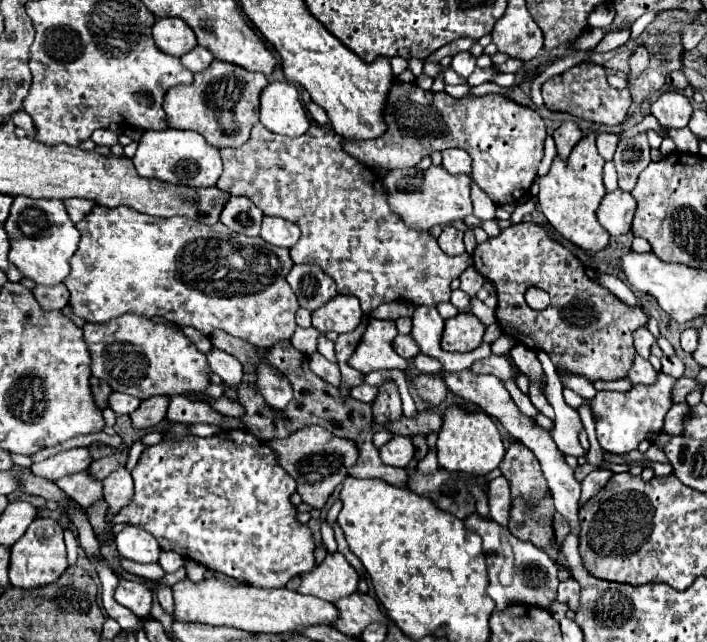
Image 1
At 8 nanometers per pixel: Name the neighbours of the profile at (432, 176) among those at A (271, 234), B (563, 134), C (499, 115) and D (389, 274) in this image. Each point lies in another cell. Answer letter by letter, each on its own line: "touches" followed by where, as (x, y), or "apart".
A: apart
B: apart
C: touches (402, 168)
D: touches (397, 213)

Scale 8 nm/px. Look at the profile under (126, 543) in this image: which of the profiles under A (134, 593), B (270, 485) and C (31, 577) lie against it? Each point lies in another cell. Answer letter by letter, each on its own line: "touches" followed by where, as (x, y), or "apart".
A: apart
B: touches (148, 533)
C: apart

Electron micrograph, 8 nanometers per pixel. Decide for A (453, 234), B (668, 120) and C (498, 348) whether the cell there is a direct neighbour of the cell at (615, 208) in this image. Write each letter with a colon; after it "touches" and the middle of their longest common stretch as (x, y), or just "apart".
A: apart
B: apart
C: apart

